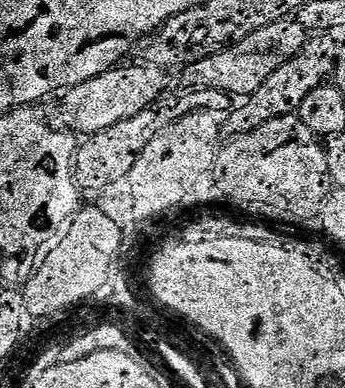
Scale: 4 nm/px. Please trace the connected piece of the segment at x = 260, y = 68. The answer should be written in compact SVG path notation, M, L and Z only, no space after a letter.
M296 19L275 21L266 27L262 27L258 31L254 31L254 35L242 39L238 44L229 45L222 51L218 51L212 57L198 59L198 63L190 63L189 65L183 66L179 70L181 90L217 89L223 93L232 94L233 98L236 99L247 99L252 96L254 91L258 91L258 87L262 87L262 83L266 83L266 79L270 79L270 75L274 75L274 71L278 71L278 67L286 64L291 57L297 57L305 48L305 45L306 32L299 26Z

